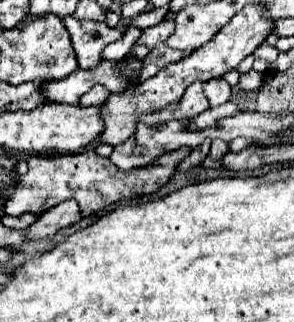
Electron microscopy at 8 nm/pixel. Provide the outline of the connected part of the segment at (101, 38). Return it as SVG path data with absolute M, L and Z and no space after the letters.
M63 17L65 27L69 29L73 49L77 53L77 63L81 69L93 69L103 59L103 49L123 39L123 33L117 29L109 29L105 23L95 21L77 21L75 17Z

